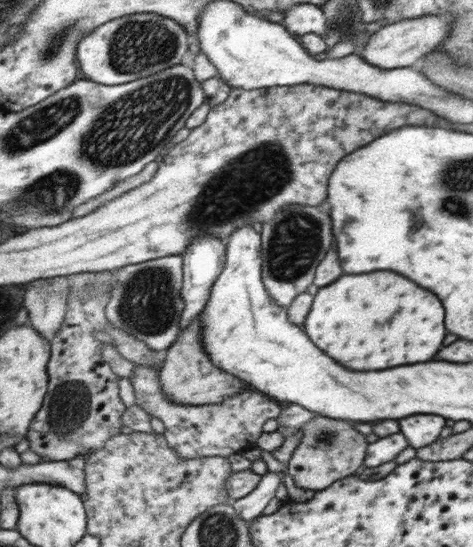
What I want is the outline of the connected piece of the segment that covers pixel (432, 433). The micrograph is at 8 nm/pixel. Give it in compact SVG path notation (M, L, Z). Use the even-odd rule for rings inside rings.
M415 414L415 418L403 420L401 434L407 434L407 438L411 438L413 448L423 448L437 440L445 424L447 424L445 418L439 418L433 414Z

